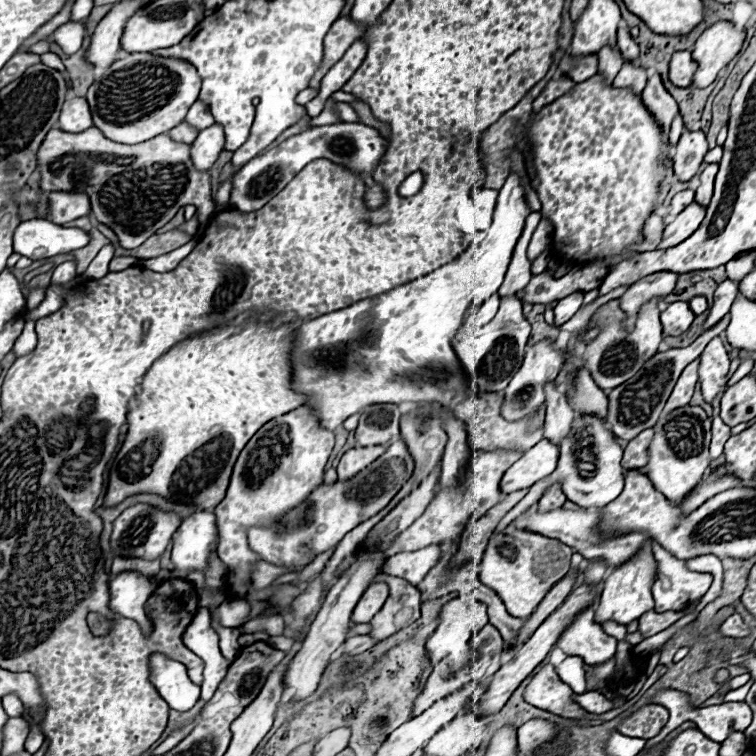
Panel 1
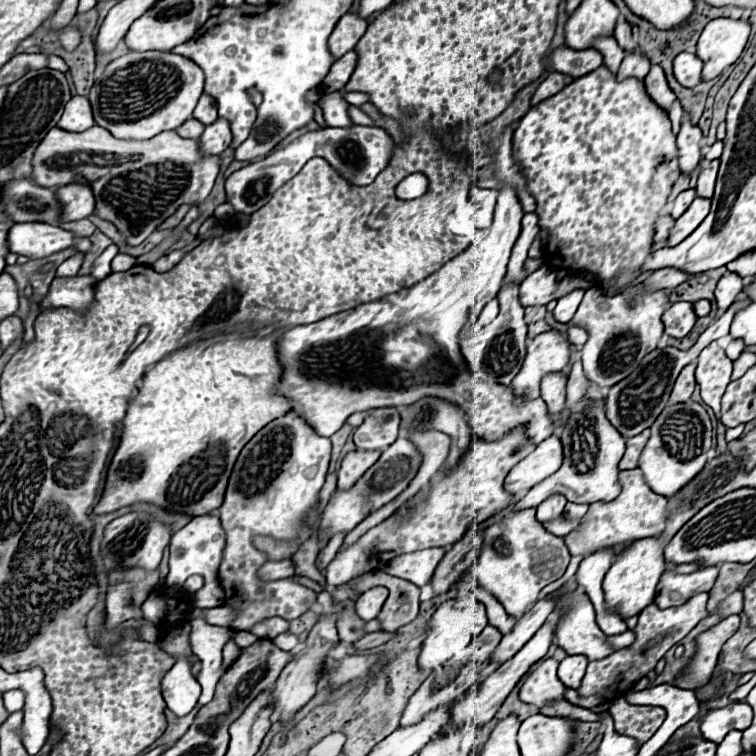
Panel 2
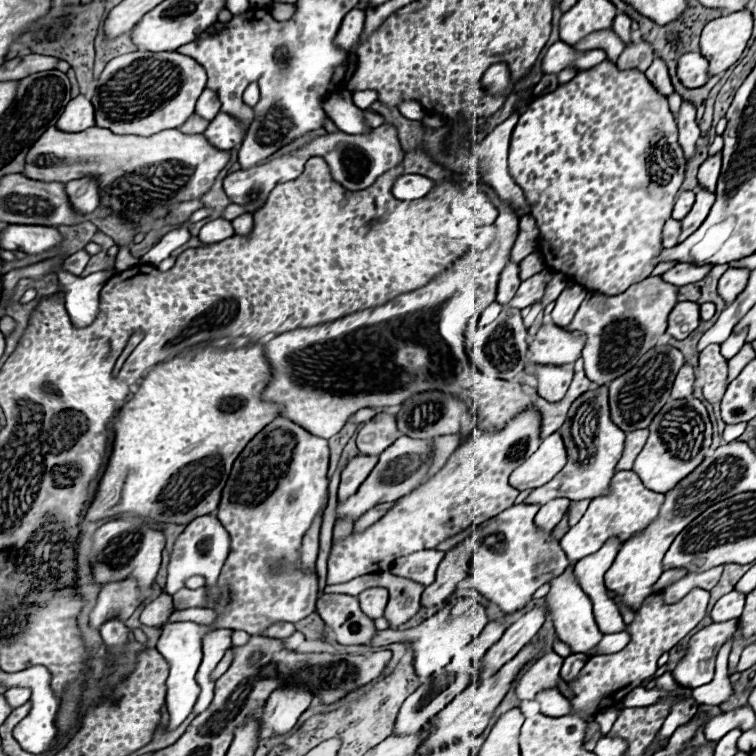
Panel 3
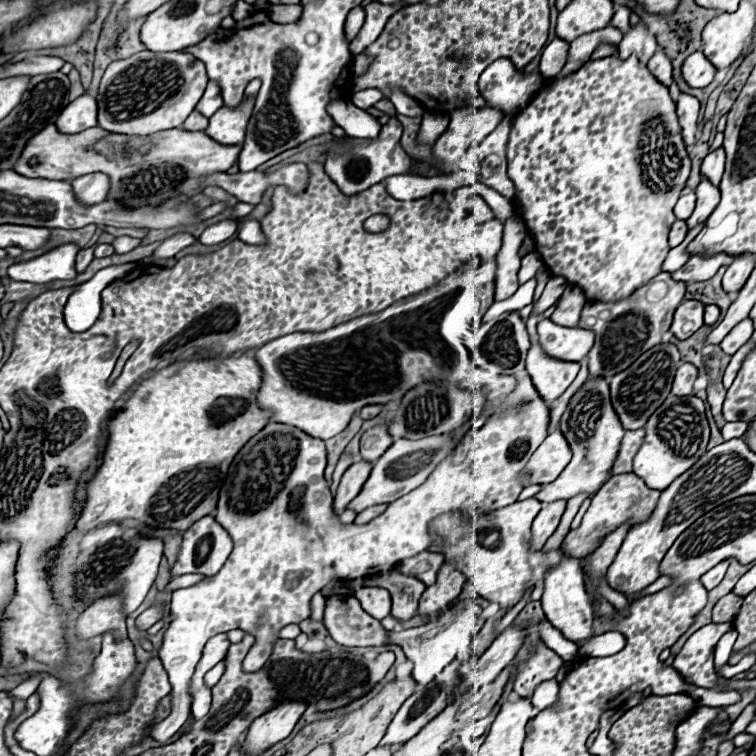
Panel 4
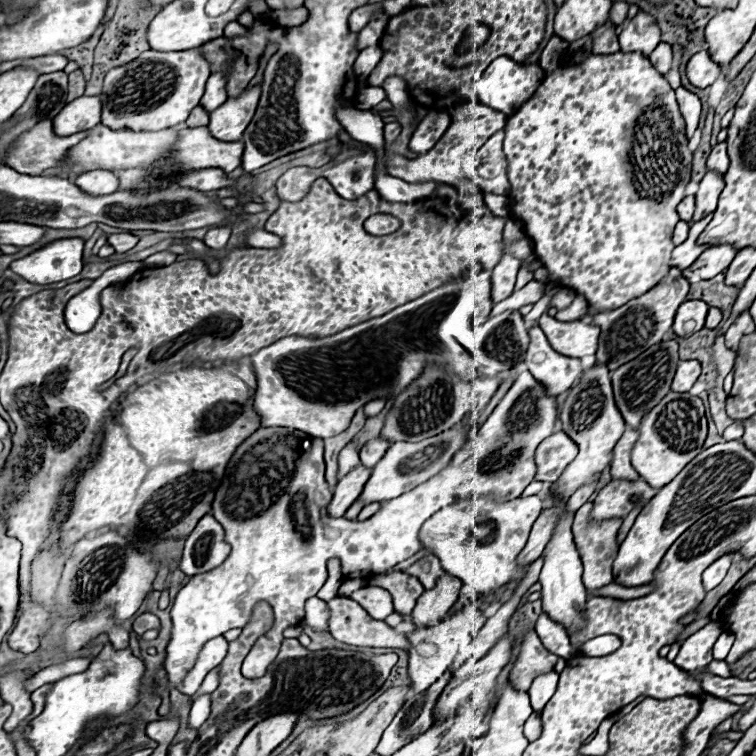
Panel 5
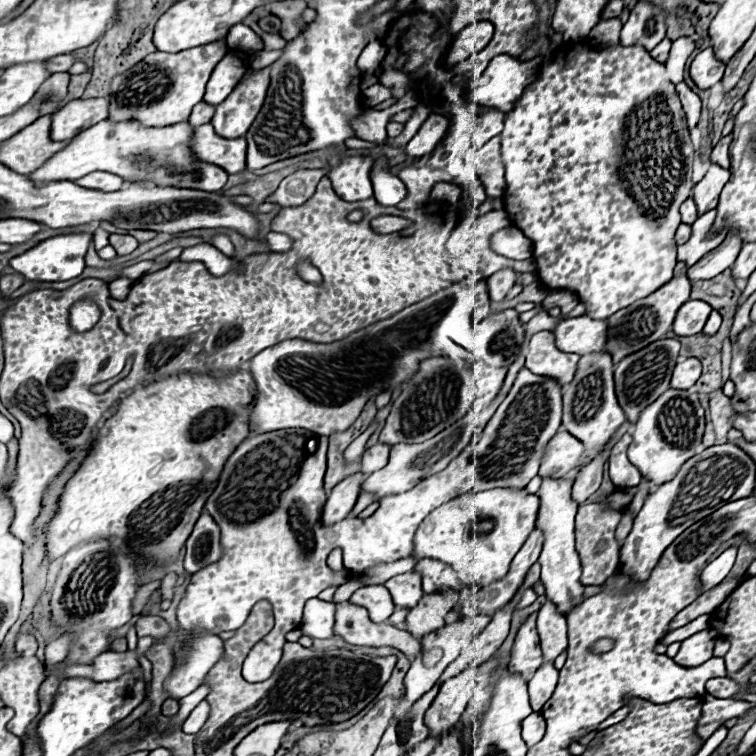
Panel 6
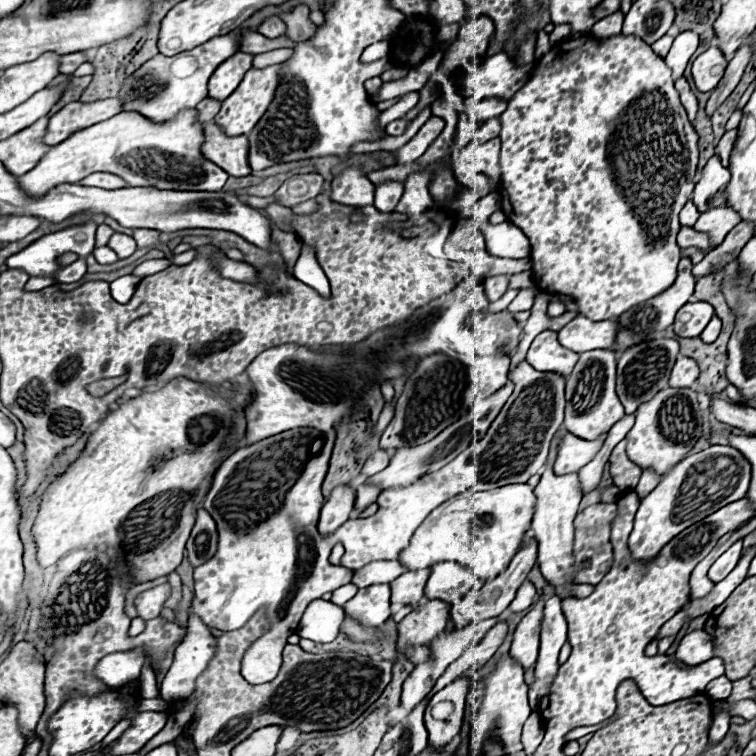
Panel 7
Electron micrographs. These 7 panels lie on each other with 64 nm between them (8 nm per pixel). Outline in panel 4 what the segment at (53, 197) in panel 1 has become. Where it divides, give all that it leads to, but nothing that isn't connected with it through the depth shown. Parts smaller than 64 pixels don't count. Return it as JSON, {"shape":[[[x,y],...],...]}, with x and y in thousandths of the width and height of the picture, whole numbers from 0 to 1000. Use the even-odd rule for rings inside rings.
{"shape":[[[135,228],[124,230],[111,230],[95,238],[95,249],[101,254],[101,262],[111,270],[127,270],[138,265],[146,254],[146,235],[138,233]]]}

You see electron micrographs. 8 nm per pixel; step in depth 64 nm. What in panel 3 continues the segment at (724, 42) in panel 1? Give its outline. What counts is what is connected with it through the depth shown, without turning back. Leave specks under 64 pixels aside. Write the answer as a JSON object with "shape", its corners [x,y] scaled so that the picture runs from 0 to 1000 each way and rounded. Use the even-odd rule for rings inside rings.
{"shape":[[[981,11],[979,16],[944,24],[931,34],[926,69],[939,82],[939,101],[960,95],[979,79],[995,45],[995,29],[995,16]]]}

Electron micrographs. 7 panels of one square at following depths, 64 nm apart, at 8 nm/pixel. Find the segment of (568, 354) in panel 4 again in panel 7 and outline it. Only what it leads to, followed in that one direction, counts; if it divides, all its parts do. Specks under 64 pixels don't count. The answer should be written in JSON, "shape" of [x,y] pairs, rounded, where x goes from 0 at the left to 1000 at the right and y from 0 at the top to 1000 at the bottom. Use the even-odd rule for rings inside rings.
{"shape":[[[765,418],[738,439],[738,450],[746,460],[757,466],[778,466],[778,463],[810,460],[817,439],[820,429],[812,423],[783,426],[772,418]]]}

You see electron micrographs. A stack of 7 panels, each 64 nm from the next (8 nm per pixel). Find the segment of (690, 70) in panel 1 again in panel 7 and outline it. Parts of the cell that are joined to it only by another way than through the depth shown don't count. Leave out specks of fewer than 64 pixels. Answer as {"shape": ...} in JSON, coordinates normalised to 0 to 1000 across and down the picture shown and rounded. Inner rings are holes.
{"shape":[[[942,61],[934,69],[929,69],[915,85],[915,101],[918,101],[921,116],[926,122],[942,122],[952,108],[952,103],[958,101],[960,85],[963,82],[958,79],[958,71],[952,69],[952,63]]]}

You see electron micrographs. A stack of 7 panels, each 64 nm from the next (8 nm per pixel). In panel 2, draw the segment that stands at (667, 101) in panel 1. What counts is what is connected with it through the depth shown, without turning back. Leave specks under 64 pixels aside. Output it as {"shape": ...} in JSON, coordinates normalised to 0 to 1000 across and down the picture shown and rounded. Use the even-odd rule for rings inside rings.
{"shape":[[[862,85],[857,101],[852,103],[852,111],[854,111],[857,122],[862,124],[862,130],[868,130],[868,138],[873,138],[873,140],[878,140],[878,146],[884,146],[894,127],[886,119],[881,101],[878,101],[878,93],[870,85]]]}

